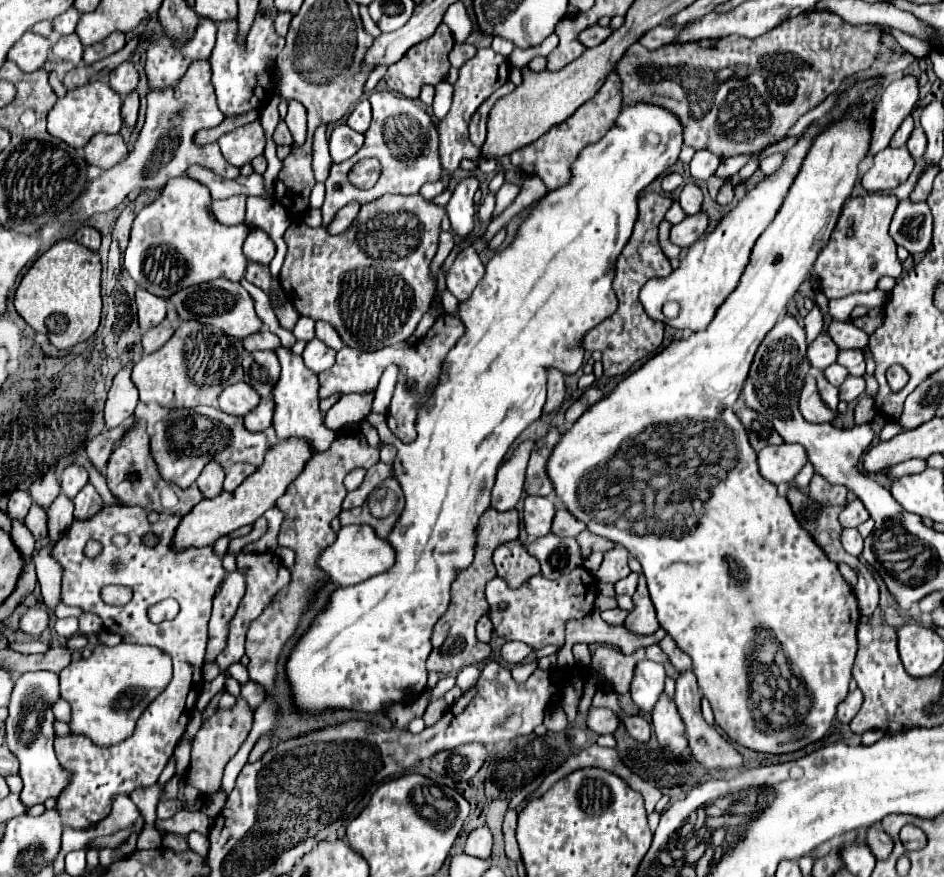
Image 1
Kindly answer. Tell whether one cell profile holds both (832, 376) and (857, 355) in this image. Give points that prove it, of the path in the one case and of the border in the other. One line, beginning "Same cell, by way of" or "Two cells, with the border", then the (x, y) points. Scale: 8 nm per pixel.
Two cells, with the border (836, 363), (844, 366), (844, 368), (848, 370), (849, 375)

